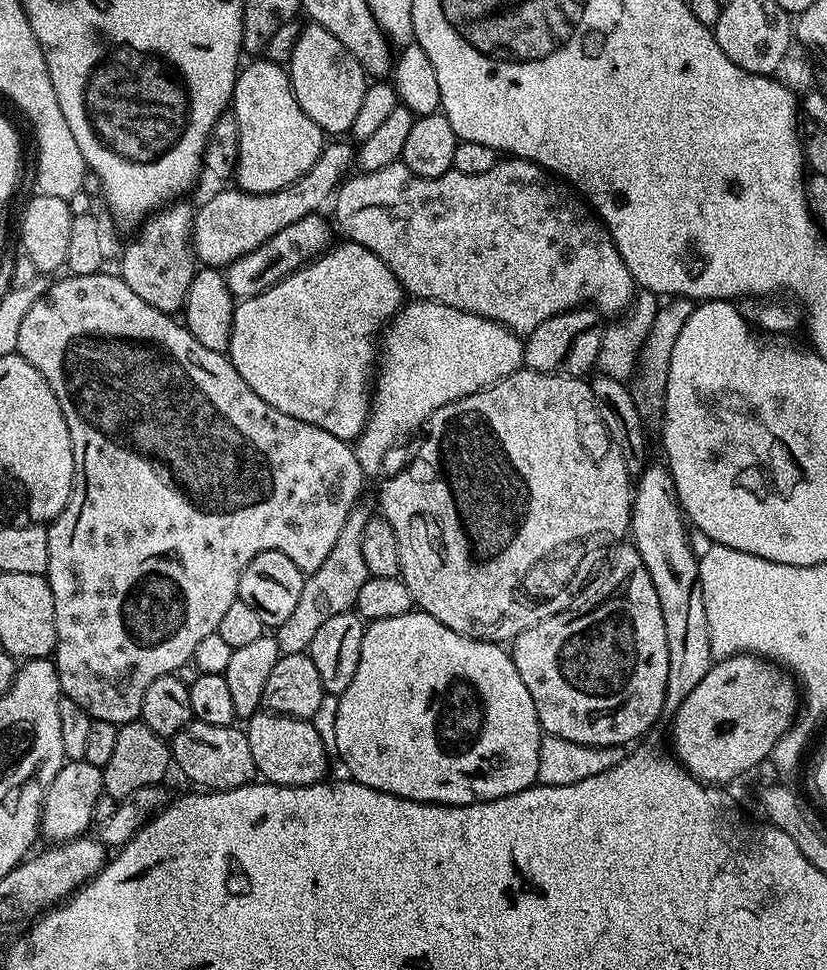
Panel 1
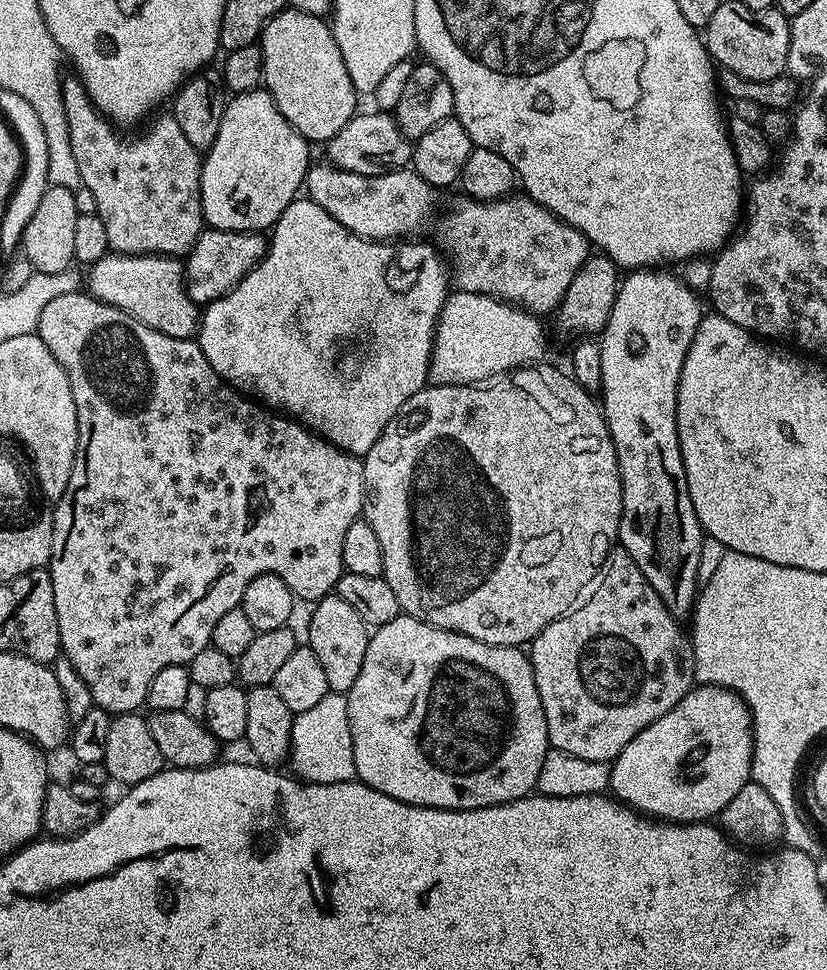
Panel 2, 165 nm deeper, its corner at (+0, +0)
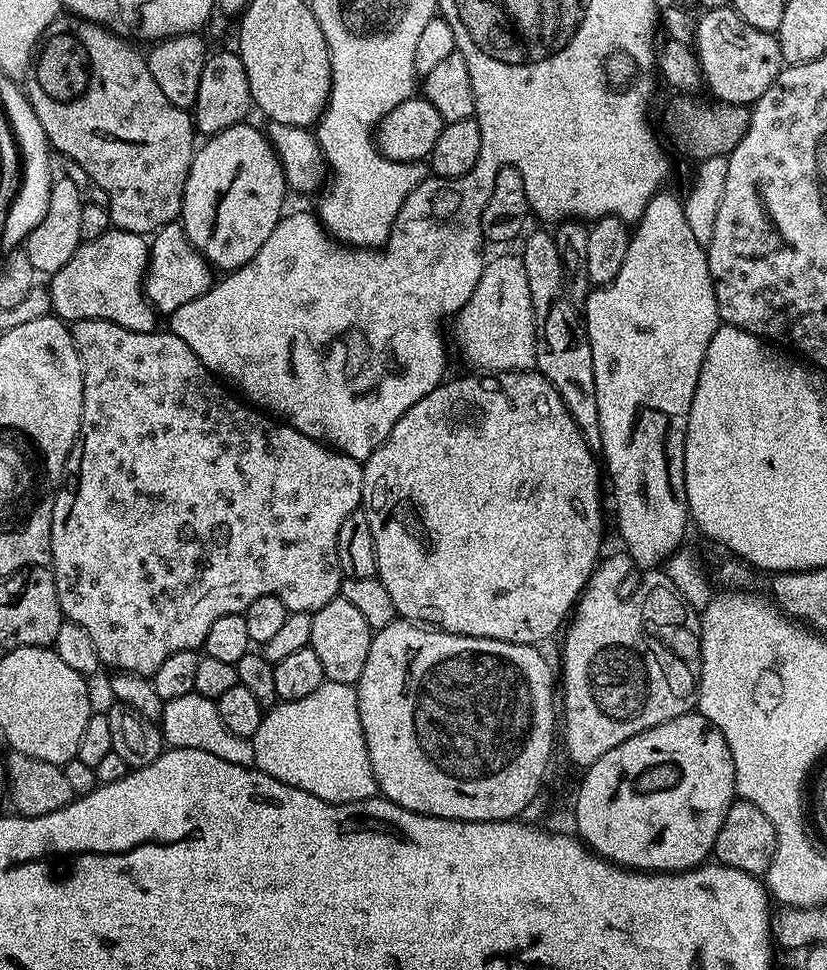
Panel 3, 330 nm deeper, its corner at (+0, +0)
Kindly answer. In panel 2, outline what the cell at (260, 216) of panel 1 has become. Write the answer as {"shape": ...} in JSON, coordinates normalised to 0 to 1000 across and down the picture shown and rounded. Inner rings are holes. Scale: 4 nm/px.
{"shape":[[[464,113],[437,114],[426,120],[404,142],[394,146],[395,168],[418,175],[423,179],[456,181],[468,177],[482,177],[495,172],[498,163],[499,145],[491,143],[479,128],[478,119]]]}

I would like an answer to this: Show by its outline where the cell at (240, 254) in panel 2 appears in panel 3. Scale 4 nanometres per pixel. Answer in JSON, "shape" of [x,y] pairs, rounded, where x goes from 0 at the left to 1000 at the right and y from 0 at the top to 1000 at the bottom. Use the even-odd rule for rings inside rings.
{"shape":[[[209,229],[196,233],[181,247],[179,279],[174,286],[174,304],[193,324],[207,324],[215,315],[235,311],[259,292],[259,277],[222,240],[222,232]]]}

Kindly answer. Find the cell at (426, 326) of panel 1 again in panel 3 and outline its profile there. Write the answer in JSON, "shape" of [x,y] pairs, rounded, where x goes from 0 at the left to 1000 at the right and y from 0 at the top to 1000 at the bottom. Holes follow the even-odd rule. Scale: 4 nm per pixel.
{"shape":[[[600,264],[589,269],[583,278],[583,287],[578,295],[573,295],[573,303],[568,303],[568,311],[559,315],[550,327],[551,351],[556,354],[556,363],[572,375],[590,386],[601,384],[632,384],[647,380],[648,377],[648,337],[646,336],[646,320],[641,311],[641,295],[636,292],[636,278],[632,267],[624,264]]]}

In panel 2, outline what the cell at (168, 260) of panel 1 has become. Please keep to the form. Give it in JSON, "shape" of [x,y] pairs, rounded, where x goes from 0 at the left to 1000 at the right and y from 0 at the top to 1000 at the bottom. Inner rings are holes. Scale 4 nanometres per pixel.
{"shape":[[[96,80],[86,81],[79,81],[75,86],[75,109],[80,109],[80,126],[85,129],[85,151],[94,166],[98,191],[109,194],[117,209],[116,220],[123,229],[128,229],[132,257],[140,262],[202,262],[209,266],[221,265],[232,257],[239,241],[249,234],[242,203],[243,158],[230,151],[225,138],[220,138],[220,133],[207,118],[190,119],[166,144],[150,144],[145,137],[149,135],[111,108],[102,86]]]}

